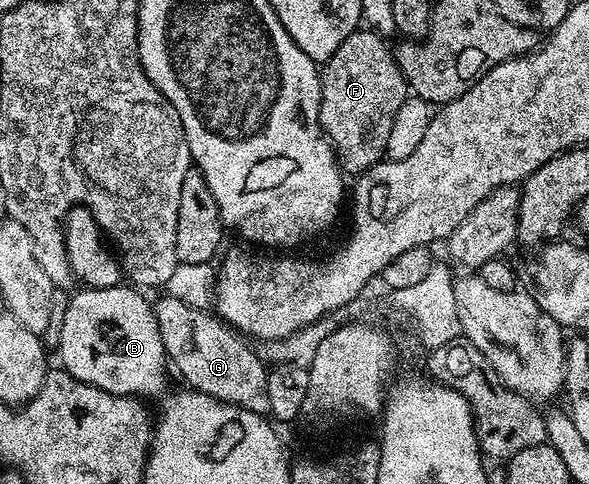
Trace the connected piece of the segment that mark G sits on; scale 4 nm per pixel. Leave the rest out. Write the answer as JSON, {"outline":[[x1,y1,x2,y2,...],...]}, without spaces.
{"outline":[[164,297,159,303,154,303,155,319,170,365,179,369,180,376,187,381,184,383,222,402,232,402,234,406,244,406,266,415,269,411,269,400,265,392,268,367,264,359,256,351,255,355,246,346,248,343,214,313,211,315,198,310,195,307,198,305,185,298]]}

